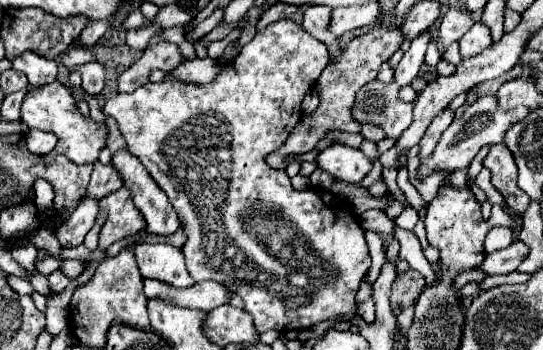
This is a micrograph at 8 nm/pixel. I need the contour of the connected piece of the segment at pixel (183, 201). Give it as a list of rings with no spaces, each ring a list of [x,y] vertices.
[[[279,19],[275,23],[269,23],[263,31],[259,31],[241,49],[241,53],[223,67],[223,71],[215,77],[213,83],[203,87],[203,85],[183,83],[183,81],[173,79],[173,77],[165,77],[161,83],[145,83],[133,93],[117,93],[103,107],[105,115],[115,117],[115,121],[117,121],[117,125],[121,129],[121,135],[127,141],[129,153],[133,153],[137,159],[141,159],[141,163],[145,165],[149,175],[157,181],[157,185],[169,197],[169,203],[175,207],[175,211],[179,215],[179,221],[181,221],[181,225],[183,225],[183,229],[187,233],[187,243],[183,245],[183,253],[185,253],[185,263],[187,263],[187,269],[189,269],[191,277],[195,281],[215,279],[215,281],[227,285],[233,293],[241,295],[243,301],[245,301],[245,311],[251,313],[259,333],[263,333],[267,329],[277,329],[277,331],[295,329],[295,331],[301,331],[301,329],[311,329],[313,325],[329,321],[329,319],[351,321],[357,315],[355,293],[359,291],[361,277],[365,277],[365,273],[371,267],[369,249],[367,249],[367,243],[365,243],[365,237],[363,237],[363,229],[357,223],[357,217],[353,215],[349,205],[333,205],[333,203],[349,203],[349,201],[345,201],[339,195],[333,195],[331,191],[315,191],[315,189],[295,191],[291,187],[289,177],[287,177],[285,171],[275,171],[265,163],[265,155],[275,151],[275,149],[279,149],[287,141],[287,137],[293,131],[293,127],[301,121],[301,117],[303,117],[301,101],[303,101],[305,93],[315,85],[317,77],[321,75],[321,71],[325,69],[327,63],[329,63],[329,53],[327,53],[327,47],[321,41],[317,41],[315,37],[305,33],[305,29],[299,23],[295,23],[291,19]]]

